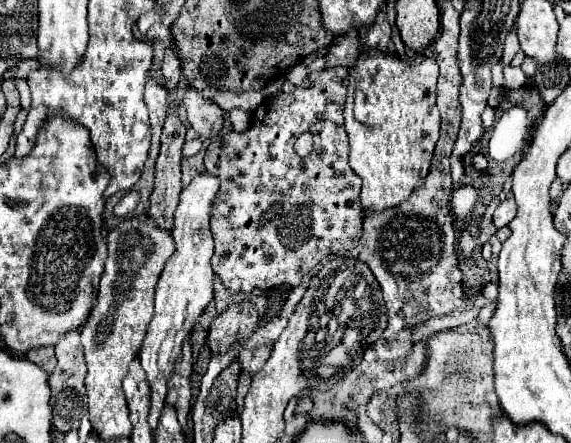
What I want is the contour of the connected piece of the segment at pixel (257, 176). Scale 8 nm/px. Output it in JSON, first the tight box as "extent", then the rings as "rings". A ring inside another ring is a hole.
{"extent":[204,66,362,294],"rings":[[[336,66],[330,70],[322,70],[316,74],[310,74],[310,82],[312,88],[296,88],[294,94],[280,94],[272,100],[266,100],[254,114],[252,114],[252,124],[246,132],[238,134],[238,132],[226,132],[220,136],[218,144],[210,144],[206,148],[206,156],[204,156],[204,166],[206,170],[216,176],[220,180],[220,188],[218,194],[214,196],[214,204],[212,204],[212,214],[210,214],[210,232],[216,244],[214,256],[212,256],[212,268],[214,274],[220,278],[220,282],[226,286],[226,290],[230,294],[238,294],[238,292],[252,292],[254,288],[260,290],[268,290],[274,286],[300,286],[304,276],[324,258],[330,254],[340,254],[340,252],[350,252],[358,242],[360,242],[360,234],[362,234],[362,208],[360,208],[360,186],[362,180],[354,174],[354,170],[350,170],[348,166],[348,136],[344,130],[344,102],[346,102],[346,92],[348,92],[348,68],[344,66]],[[302,132],[312,132],[314,136],[314,150],[306,156],[300,158],[294,152],[294,142]]]}

